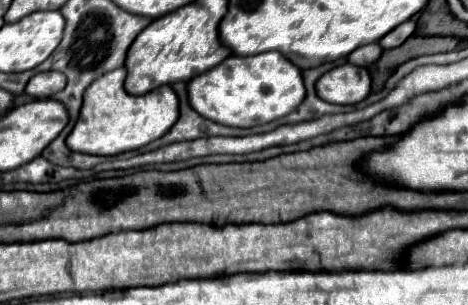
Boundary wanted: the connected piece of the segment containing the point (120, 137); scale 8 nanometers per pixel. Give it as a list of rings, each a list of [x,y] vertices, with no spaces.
[[[117,68],[99,76],[83,94],[83,108],[79,118],[67,136],[67,146],[73,152],[97,154],[97,156],[115,156],[127,150],[137,150],[149,142],[161,138],[177,120],[177,94],[171,86],[157,88],[143,96],[129,96],[123,90],[125,70]]]

